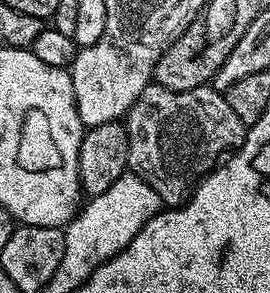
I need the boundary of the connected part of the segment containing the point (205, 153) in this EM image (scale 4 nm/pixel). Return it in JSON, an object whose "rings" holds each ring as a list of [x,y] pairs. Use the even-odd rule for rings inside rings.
{"rings":[[[155,82],[144,88],[139,98],[129,107],[123,120],[125,132],[129,136],[128,171],[138,176],[155,194],[159,194],[162,205],[180,206],[193,194],[193,189],[218,167],[219,161],[226,154],[240,148],[245,140],[247,126],[231,110],[224,91],[212,86],[195,90],[167,90]]]}

